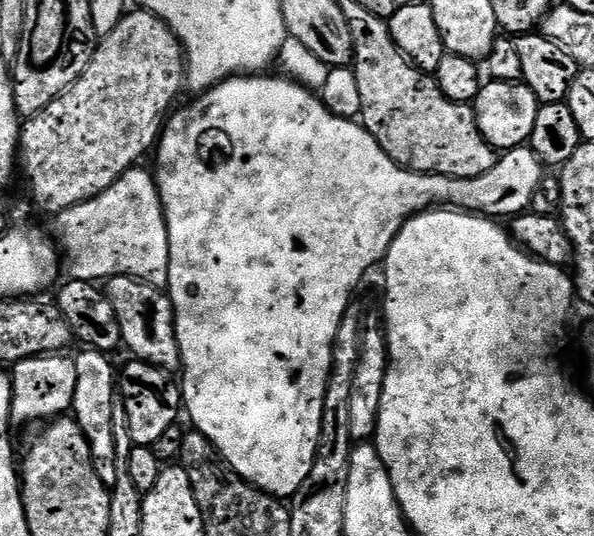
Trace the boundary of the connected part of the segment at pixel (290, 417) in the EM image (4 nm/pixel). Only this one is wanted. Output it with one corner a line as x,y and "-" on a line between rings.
258,73
227,78
214,88
193,97
189,106
182,107
180,111
177,109
165,121
155,147
157,170
154,170
154,177
156,186
160,189
160,199
170,232
170,268
166,293
172,297
172,307
176,313
176,335
182,375
184,374
182,402
187,417
188,414
192,417
191,425
217,447
234,472
265,492
288,500
300,493
316,459
322,432
322,408
326,400
328,377
332,374
334,340
344,313
353,305
352,293
359,288
360,281
367,276
368,270
375,266
377,269
383,263
398,232
415,214
423,214
426,210
452,207
466,210
470,214
482,214
493,220
508,220
525,213
532,205
534,192
538,192
538,184
546,176
546,166
531,146
525,144
503,151
497,157
494,168
490,168
490,172
483,176
447,178
441,174
419,174
405,170
390,160
386,152
382,152
378,140
374,140
365,126
351,118
337,116
330,108
326,108
323,98
307,86
300,85
287,76
264,77
268,76

